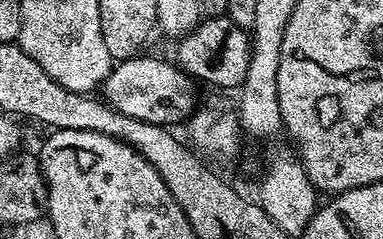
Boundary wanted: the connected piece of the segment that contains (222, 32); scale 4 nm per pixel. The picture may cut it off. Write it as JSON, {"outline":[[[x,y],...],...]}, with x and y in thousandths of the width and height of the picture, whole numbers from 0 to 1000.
{"outline":[[[527,75],[514,113],[465,159],[457,188],[462,188],[457,234],[462,276],[527,351],[548,347],[556,364],[619,372],[645,322],[655,146],[648,126],[627,117],[603,79]]]}

